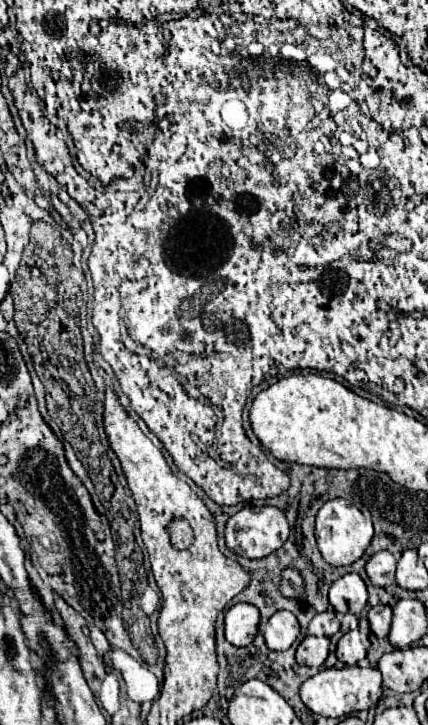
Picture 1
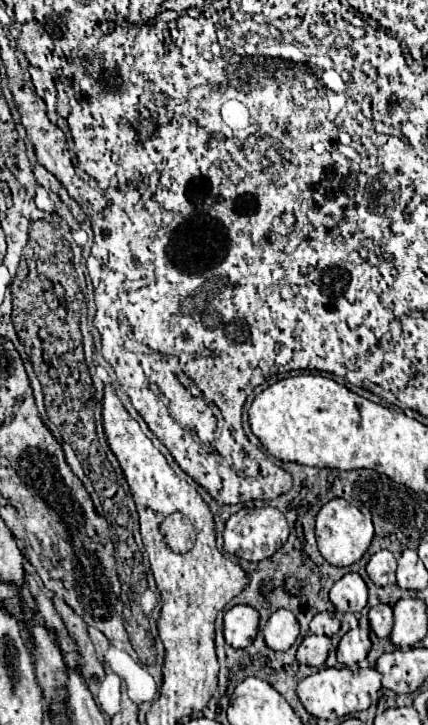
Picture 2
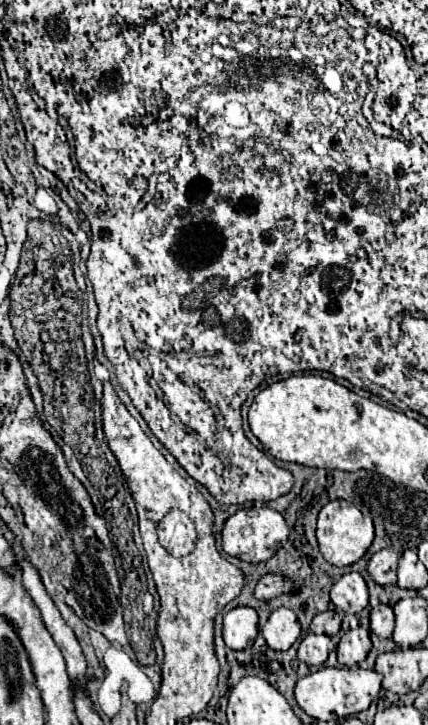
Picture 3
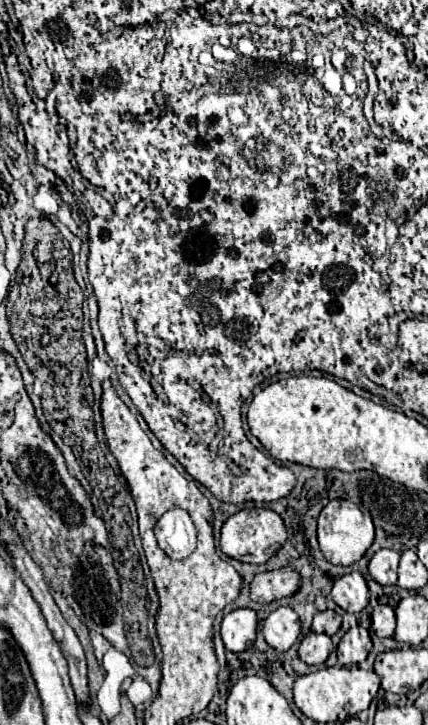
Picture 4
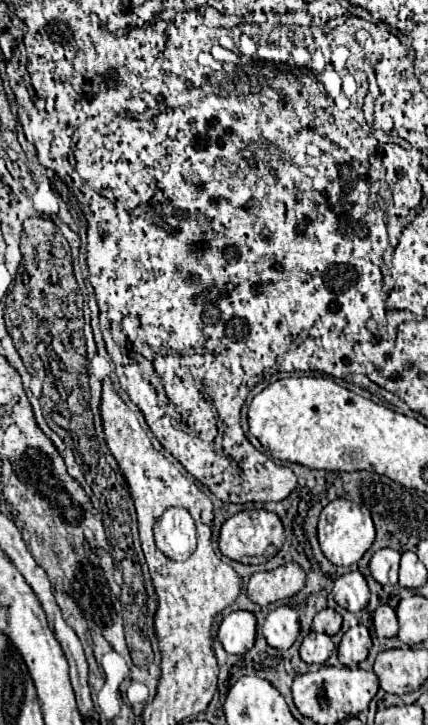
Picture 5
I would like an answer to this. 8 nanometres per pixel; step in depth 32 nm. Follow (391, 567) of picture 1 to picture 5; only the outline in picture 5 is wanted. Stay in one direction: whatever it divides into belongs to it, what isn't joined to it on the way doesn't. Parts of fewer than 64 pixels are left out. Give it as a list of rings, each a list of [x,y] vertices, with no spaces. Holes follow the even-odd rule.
[[[384,548],[378,550],[370,560],[370,574],[380,584],[398,584],[398,562],[400,552]]]

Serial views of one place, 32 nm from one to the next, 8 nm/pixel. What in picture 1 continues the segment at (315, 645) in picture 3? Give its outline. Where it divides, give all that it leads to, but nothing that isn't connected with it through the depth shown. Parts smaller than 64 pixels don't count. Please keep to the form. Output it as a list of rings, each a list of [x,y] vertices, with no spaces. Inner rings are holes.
[[[306,636],[296,648],[296,660],[304,666],[320,668],[328,656],[330,640],[326,636]]]

